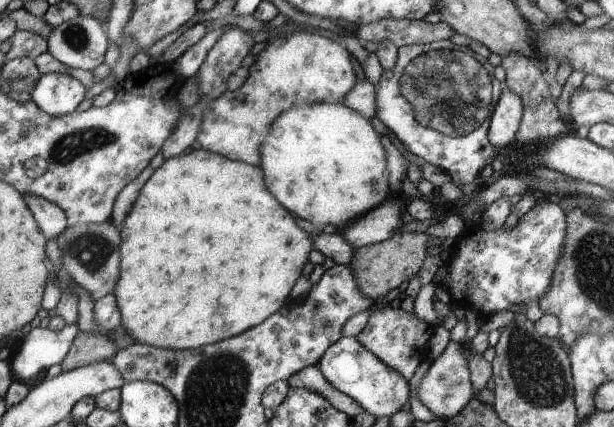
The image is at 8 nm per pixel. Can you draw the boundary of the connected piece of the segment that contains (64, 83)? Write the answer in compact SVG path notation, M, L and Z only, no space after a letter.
M45 73L37 80L31 93L34 103L51 116L61 116L75 111L85 98L88 88L74 76L61 73Z

